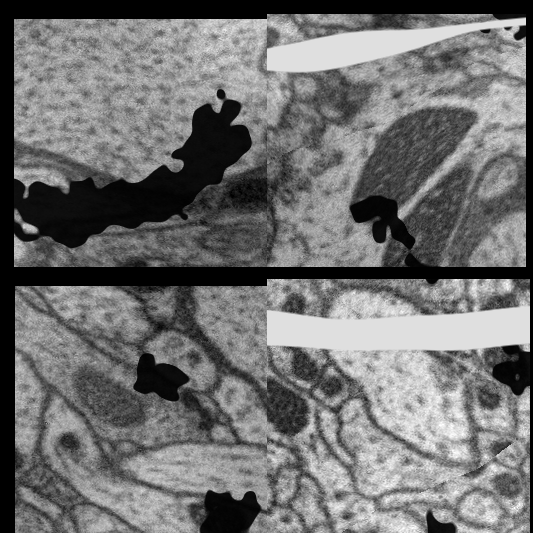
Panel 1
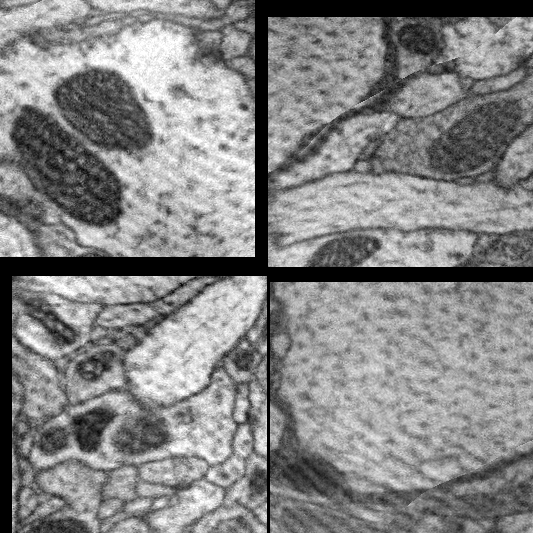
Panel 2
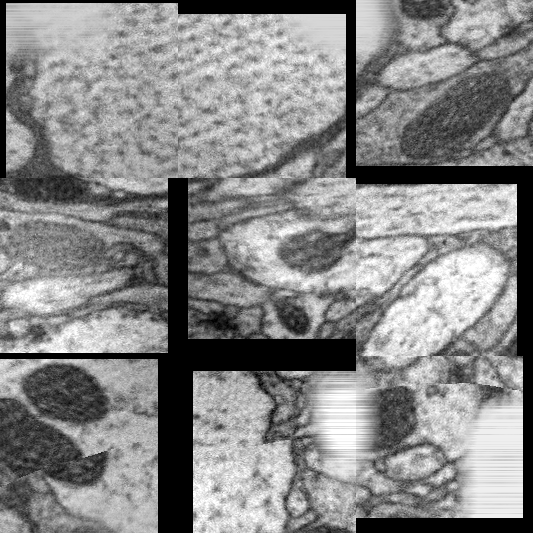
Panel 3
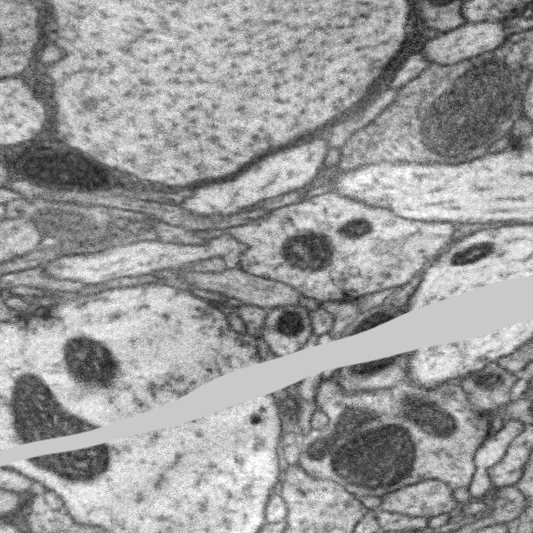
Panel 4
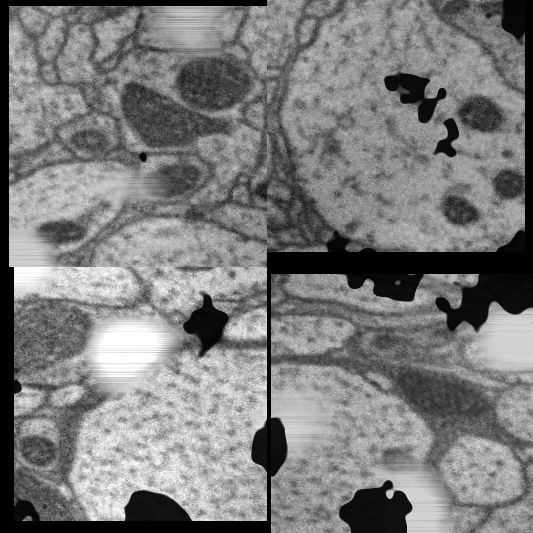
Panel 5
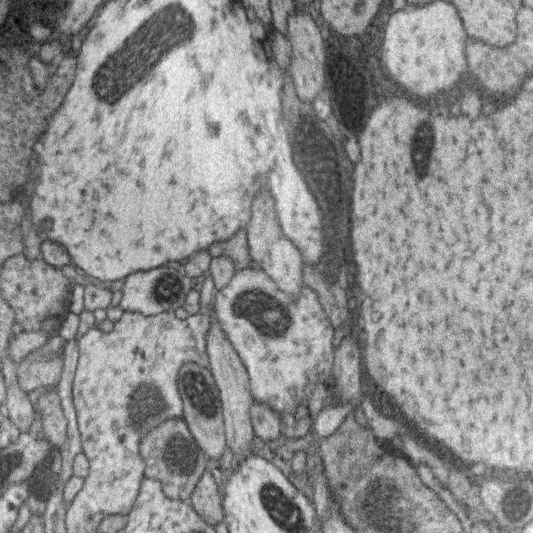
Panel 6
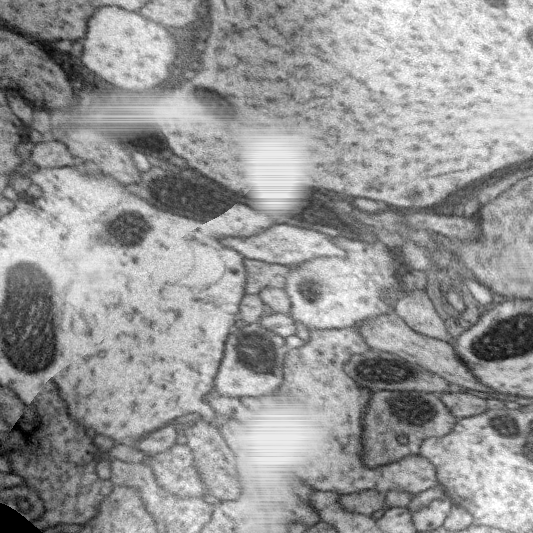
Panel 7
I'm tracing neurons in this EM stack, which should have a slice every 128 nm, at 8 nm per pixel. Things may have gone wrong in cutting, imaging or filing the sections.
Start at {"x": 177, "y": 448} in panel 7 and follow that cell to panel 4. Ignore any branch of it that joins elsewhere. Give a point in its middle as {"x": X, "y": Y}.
{"x": 323, "y": 514}

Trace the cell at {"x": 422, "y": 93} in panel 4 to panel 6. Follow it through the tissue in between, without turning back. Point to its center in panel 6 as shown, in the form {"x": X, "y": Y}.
{"x": 398, "y": 517}

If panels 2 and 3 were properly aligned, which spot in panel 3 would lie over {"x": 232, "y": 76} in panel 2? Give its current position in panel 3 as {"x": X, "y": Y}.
{"x": 239, "y": 377}

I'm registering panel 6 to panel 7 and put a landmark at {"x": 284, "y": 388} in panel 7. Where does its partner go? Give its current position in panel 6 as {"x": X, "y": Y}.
{"x": 137, "y": 325}

